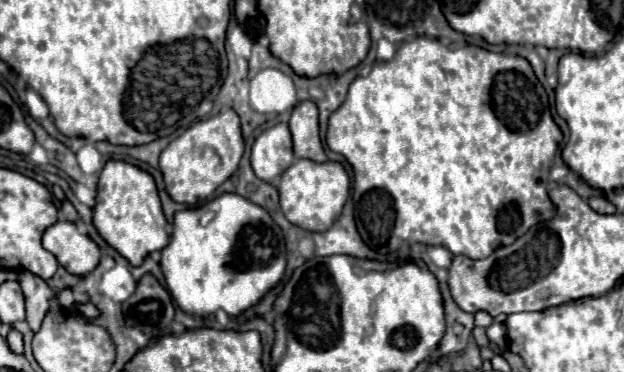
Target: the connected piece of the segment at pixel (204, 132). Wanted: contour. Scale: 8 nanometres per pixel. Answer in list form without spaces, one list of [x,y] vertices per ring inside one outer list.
[[[224,110],[212,118],[192,124],[182,136],[172,140],[160,154],[160,172],[164,174],[164,186],[174,202],[196,206],[212,196],[212,192],[230,178],[244,154],[244,140],[240,132],[240,120],[234,110]]]

